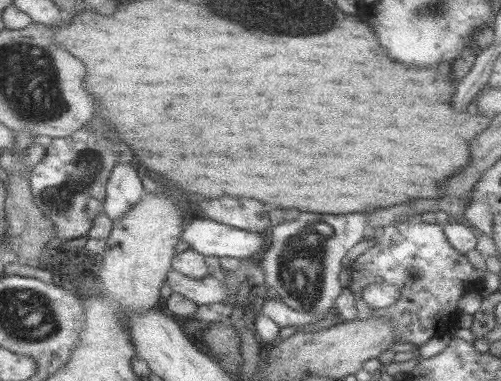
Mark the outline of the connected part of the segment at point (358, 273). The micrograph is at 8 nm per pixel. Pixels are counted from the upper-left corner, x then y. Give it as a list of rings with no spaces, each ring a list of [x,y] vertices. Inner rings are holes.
[[[412,215],[395,225],[374,230],[377,243],[350,265],[353,271],[348,287],[356,299],[358,318],[389,318],[399,326],[400,342],[412,342],[417,347],[430,338],[449,334],[458,326],[458,301],[467,292],[480,291],[484,278],[469,258],[448,242],[442,225],[438,222],[429,224],[421,215]],[[372,283],[398,285],[402,289],[400,300],[388,308],[367,310],[363,288]]]

